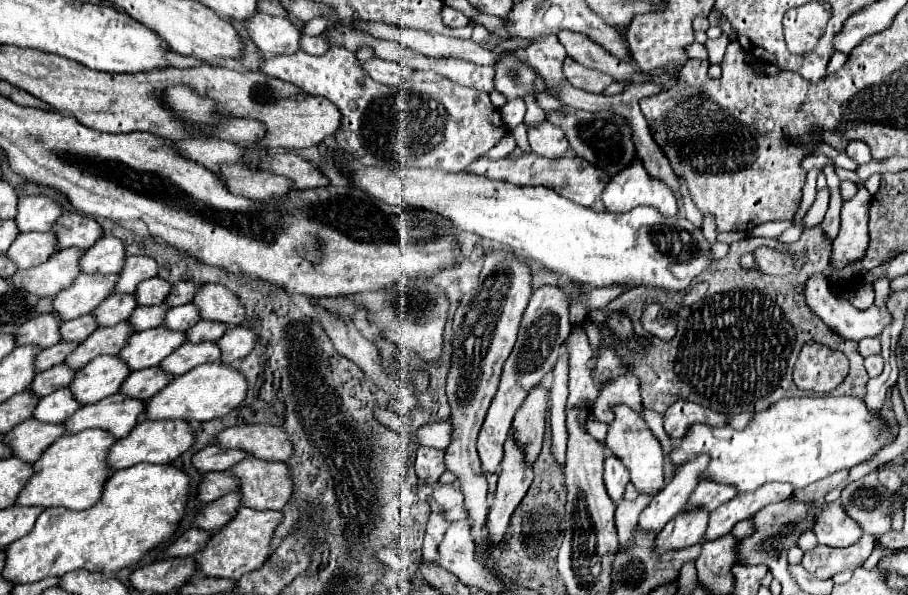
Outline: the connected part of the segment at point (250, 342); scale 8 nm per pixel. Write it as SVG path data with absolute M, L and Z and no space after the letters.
M239 325L239 327L235 327L233 331L225 333L217 343L219 343L221 349L223 349L221 361L229 365L229 363L233 363L235 359L247 357L247 355L253 351L253 347L257 345L257 333L255 333L253 329L249 329L249 327L241 327L241 325Z

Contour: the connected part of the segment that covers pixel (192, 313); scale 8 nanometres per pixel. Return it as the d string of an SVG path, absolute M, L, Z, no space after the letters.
M187 303L187 305L171 307L169 313L167 313L165 325L167 325L169 329L175 329L175 331L187 331L187 329L191 329L199 319L201 319L201 315L199 315L197 305Z

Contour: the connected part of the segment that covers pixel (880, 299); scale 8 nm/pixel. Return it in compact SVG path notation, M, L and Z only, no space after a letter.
M883 277L881 279L875 279L873 283L875 290L875 305L885 305L887 299L889 299L889 293L891 293L891 287L889 287L889 279Z

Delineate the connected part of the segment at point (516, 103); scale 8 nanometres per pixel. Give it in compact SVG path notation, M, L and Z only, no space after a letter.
M519 99L507 101L503 105L503 109L501 109L501 117L503 117L503 123L509 129L515 129L519 123L523 123L523 117L525 117L525 105L523 105L523 101L519 101Z

